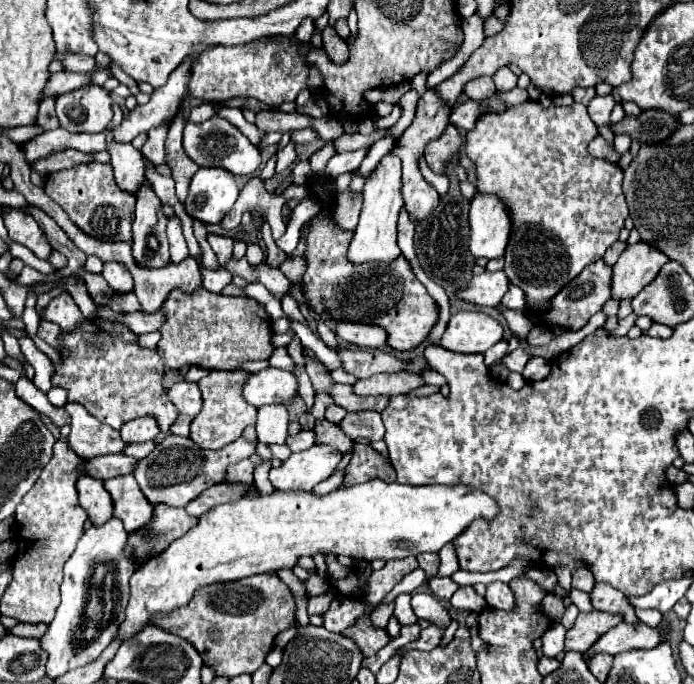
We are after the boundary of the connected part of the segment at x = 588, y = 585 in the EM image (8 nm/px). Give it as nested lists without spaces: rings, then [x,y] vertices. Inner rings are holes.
[[[587,568],[578,569],[572,575],[572,586],[581,591],[590,593],[593,589],[594,584],[594,577]]]

